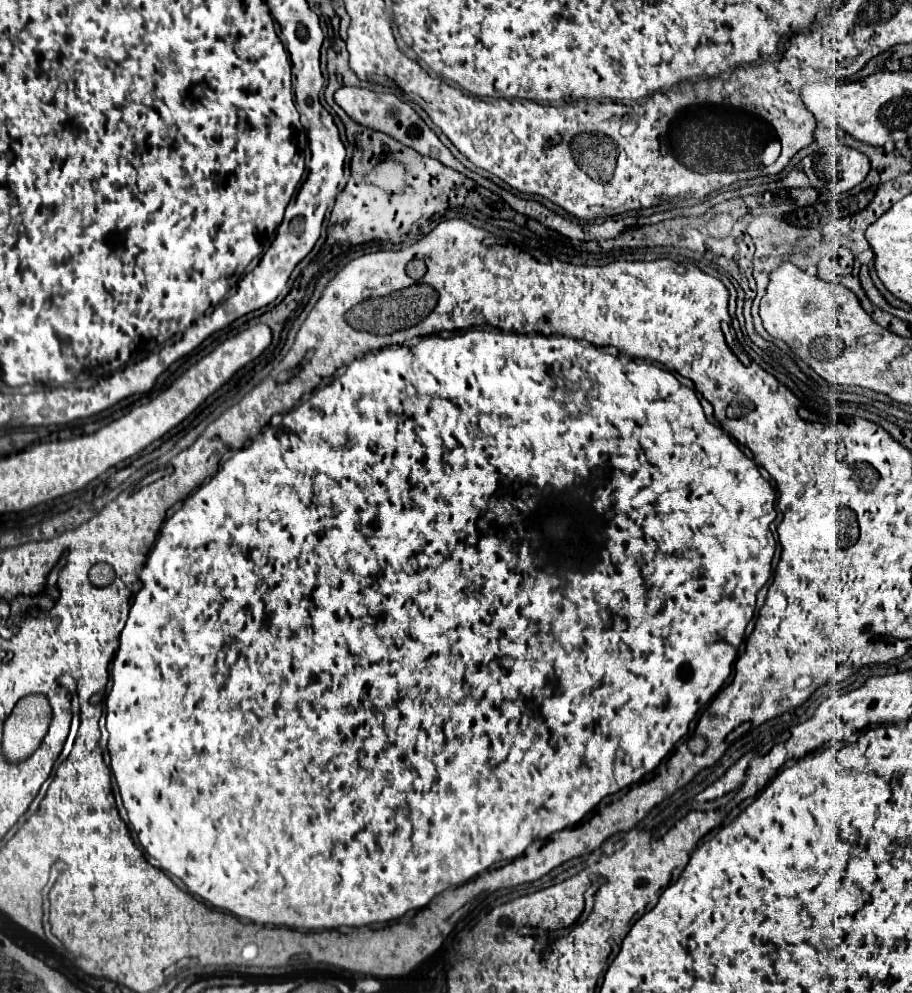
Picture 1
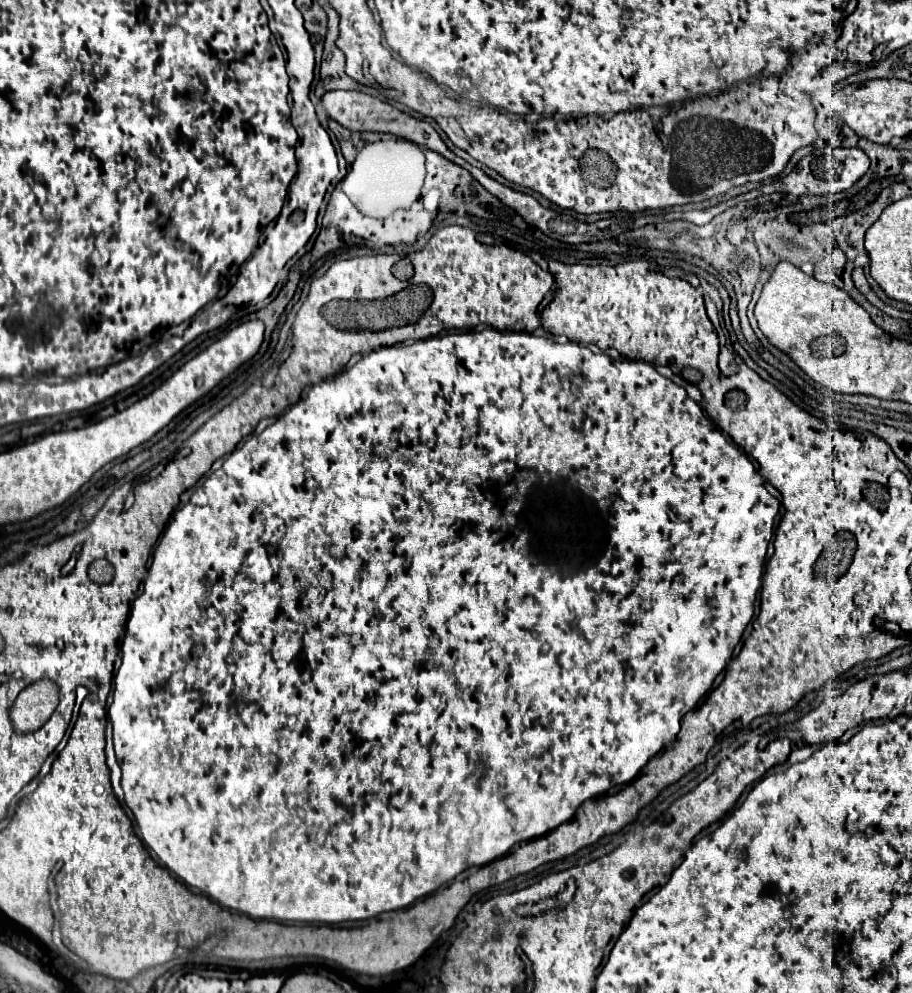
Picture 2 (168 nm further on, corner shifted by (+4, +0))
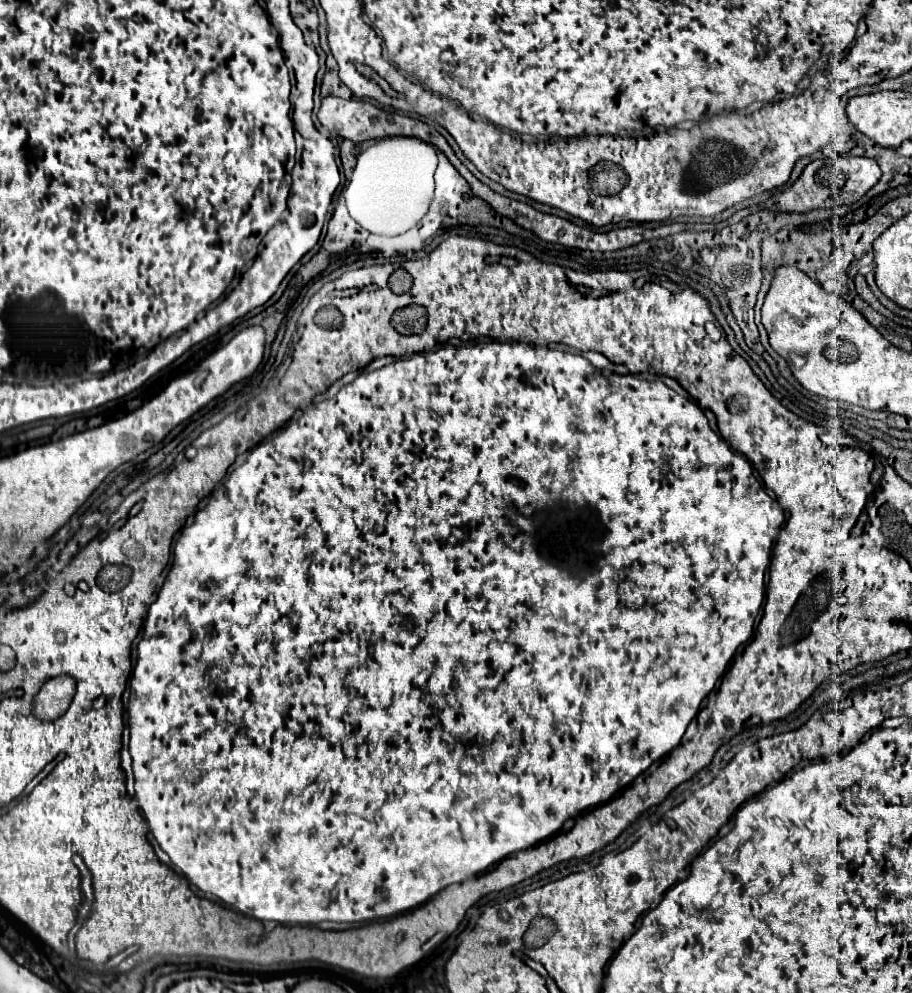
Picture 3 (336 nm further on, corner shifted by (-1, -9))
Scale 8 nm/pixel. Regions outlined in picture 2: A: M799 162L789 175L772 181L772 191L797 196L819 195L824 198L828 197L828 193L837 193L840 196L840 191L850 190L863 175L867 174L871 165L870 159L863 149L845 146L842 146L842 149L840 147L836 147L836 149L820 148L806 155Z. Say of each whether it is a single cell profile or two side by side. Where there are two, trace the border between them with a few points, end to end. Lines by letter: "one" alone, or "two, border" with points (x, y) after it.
A: one

